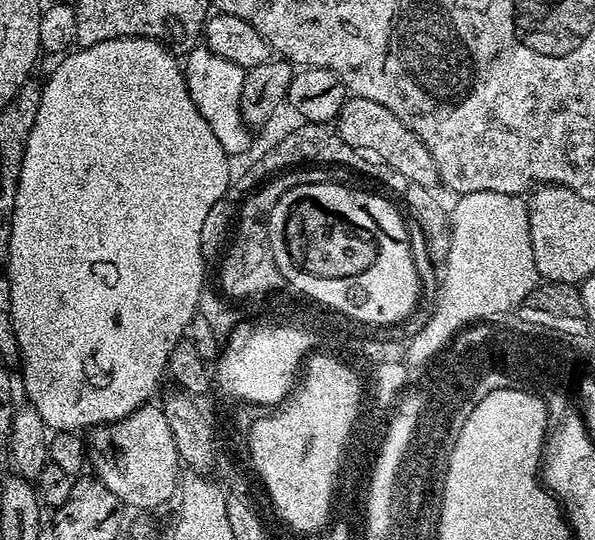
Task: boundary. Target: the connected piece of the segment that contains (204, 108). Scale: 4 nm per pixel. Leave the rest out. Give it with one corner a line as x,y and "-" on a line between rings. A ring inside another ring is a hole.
203,46
191,49
187,56
184,60
184,79
195,108
213,130
225,153
236,158
236,155
249,151
251,131
242,119
240,108
246,70

